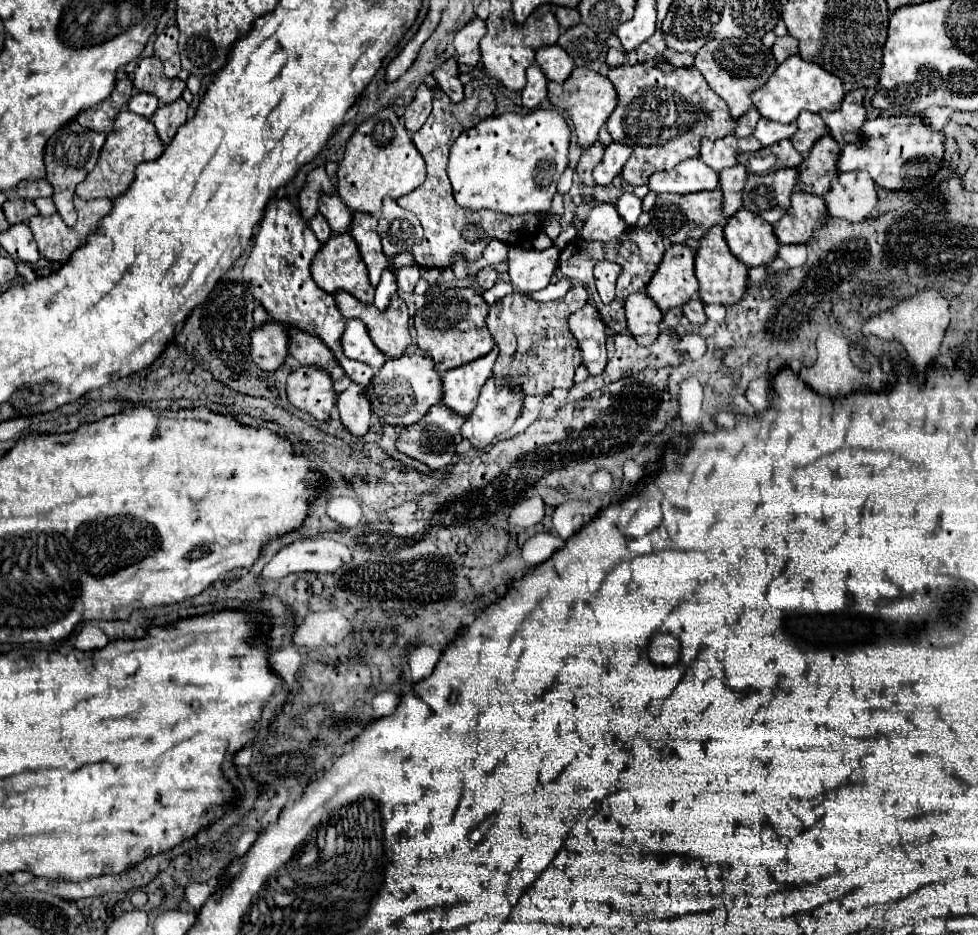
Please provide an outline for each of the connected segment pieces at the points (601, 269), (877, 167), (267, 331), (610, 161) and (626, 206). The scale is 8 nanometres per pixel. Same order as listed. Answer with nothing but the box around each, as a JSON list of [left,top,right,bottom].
[[594,262,620,304],[838,116,944,190],[250,322,288,372],[594,142,632,184],[614,192,642,226]]

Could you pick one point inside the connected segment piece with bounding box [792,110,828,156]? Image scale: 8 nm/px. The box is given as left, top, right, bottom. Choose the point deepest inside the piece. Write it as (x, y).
(810, 126)

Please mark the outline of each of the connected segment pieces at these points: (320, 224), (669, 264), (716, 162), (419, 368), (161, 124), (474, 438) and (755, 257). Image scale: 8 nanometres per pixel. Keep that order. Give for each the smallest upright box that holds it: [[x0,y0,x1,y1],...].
[[310,214,332,244],[646,244,698,312],[700,136,738,172],[364,354,442,426],[152,98,188,146],[460,378,522,450],[724,208,780,268]]

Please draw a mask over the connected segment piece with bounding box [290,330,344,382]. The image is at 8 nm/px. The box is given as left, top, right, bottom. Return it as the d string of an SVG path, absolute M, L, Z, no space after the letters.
M290 330L290 356L294 356L302 366L316 366L320 370L326 370L334 382L344 376L344 370L338 366L338 362L334 362L330 350L326 350L326 346L322 346L322 340L314 334Z

